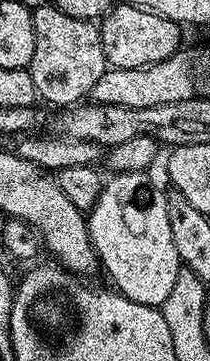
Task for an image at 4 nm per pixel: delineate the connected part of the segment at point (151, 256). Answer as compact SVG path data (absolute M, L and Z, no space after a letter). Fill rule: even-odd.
M126 172L112 174L105 181L98 196L98 204L87 215L88 240L96 252L99 265L112 277L111 285L119 293L125 294L134 304L163 307L166 296L174 289L174 279L182 268L178 248L174 248L174 236L170 232L170 199L160 186L152 183L151 173Z

